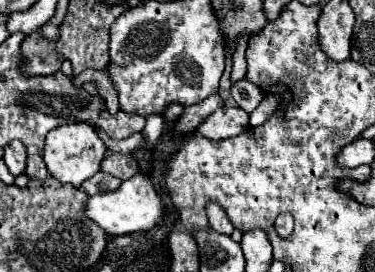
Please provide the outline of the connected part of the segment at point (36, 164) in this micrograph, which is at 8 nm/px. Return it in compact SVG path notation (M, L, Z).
M33 154L33 156L27 158L27 170L25 170L25 174L27 174L29 180L41 180L43 182L43 180L49 178L49 172L47 172L47 168L43 164L43 158L39 154Z

